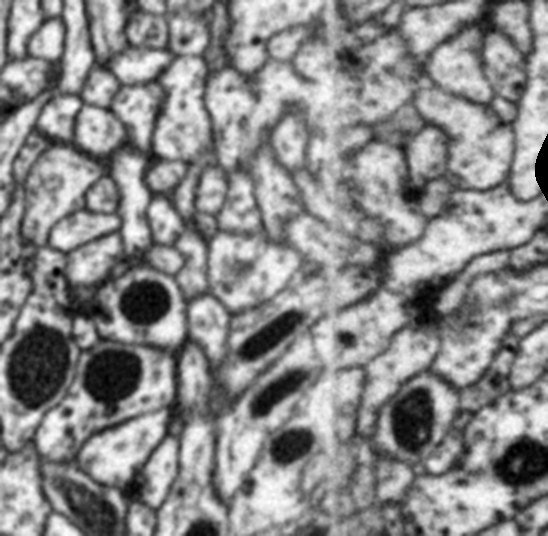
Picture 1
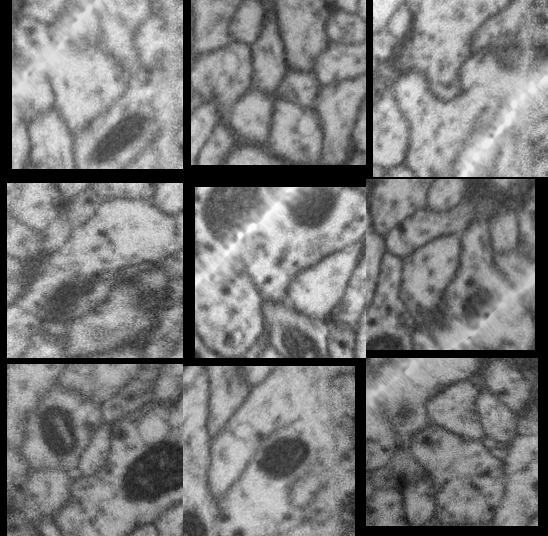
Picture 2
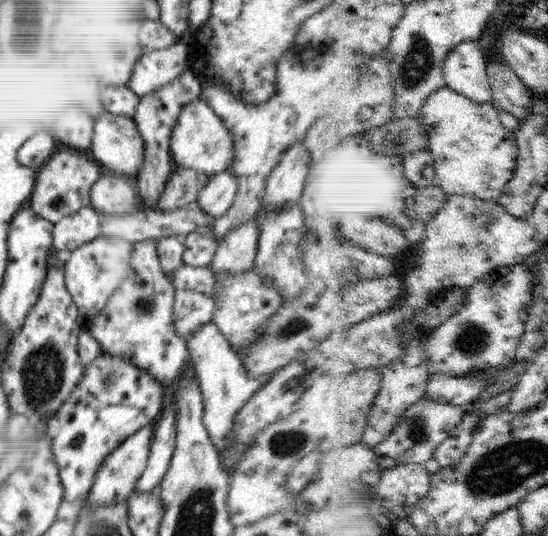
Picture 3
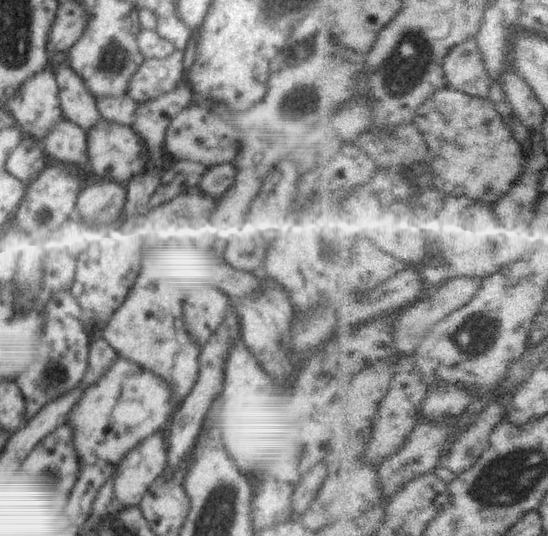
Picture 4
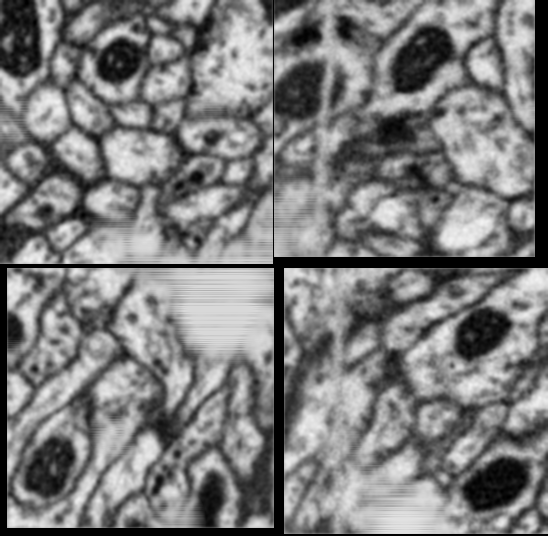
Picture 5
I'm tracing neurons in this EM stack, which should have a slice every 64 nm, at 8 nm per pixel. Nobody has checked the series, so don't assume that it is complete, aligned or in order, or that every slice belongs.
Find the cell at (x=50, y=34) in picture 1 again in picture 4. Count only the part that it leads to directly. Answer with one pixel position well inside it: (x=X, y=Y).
(x=70, y=24)

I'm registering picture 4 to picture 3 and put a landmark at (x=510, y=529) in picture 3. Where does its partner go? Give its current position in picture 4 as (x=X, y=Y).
(x=525, y=535)

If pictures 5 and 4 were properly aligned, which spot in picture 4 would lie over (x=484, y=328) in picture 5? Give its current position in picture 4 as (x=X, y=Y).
(x=481, y=328)

